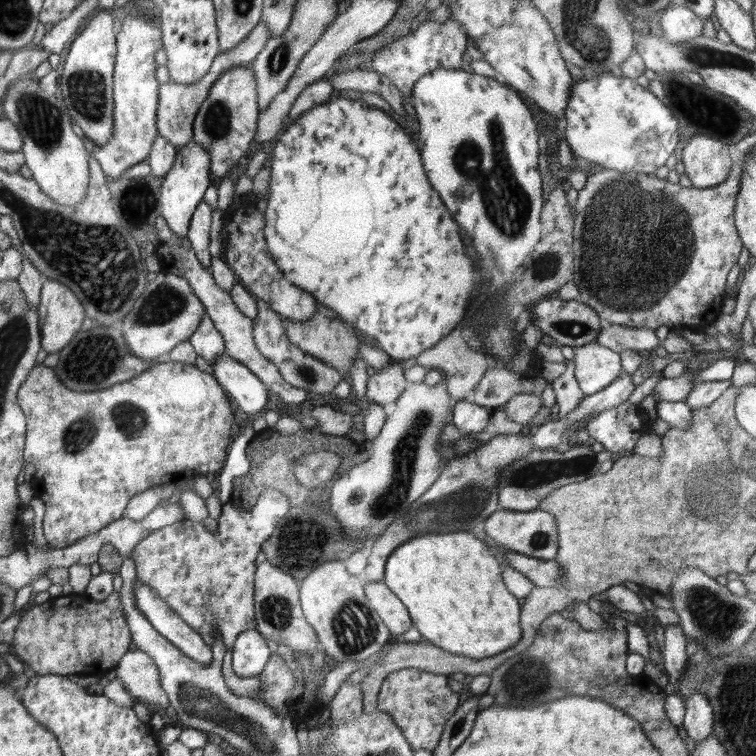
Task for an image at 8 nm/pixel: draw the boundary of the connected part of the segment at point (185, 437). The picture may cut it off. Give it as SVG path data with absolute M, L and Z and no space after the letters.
M167 358L150 366L149 370L135 376L134 380L114 384L114 388L106 388L94 392L80 392L72 390L63 385L58 379L52 367L44 365L34 365L22 386L18 389L18 404L26 416L26 440L24 445L24 460L31 462L35 466L35 474L31 480L32 488L35 490L35 497L40 498L45 504L43 517L43 533L47 544L53 548L66 548L74 544L77 540L85 536L94 534L100 529L108 526L111 522L124 516L124 509L132 495L145 491L156 485L166 485L171 483L176 485L182 480L193 480L196 476L205 475L211 477L226 462L228 448L228 438L232 430L232 420L234 418L235 406L228 399L227 394L222 390L216 378L209 373L198 370L194 364L186 364L170 361Z

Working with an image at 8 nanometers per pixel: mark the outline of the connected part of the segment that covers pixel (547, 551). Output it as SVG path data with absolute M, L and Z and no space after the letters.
M500 506L484 520L484 532L504 550L508 549L540 560L555 560L558 552L559 536L555 516L540 509L520 512Z

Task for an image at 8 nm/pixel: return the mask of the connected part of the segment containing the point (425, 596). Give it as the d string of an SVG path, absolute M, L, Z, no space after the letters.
M452 532L446 534L438 534L434 536L420 536L420 538L410 538L406 540L402 546L394 548L394 552L390 553L385 564L385 586L406 606L409 615L411 616L413 626L424 637L428 643L434 647L439 647L442 650L451 652L458 656L472 658L474 660L482 660L496 656L501 652L507 651L520 643L522 637L522 629L520 628L520 615L522 601L513 596L505 584L502 582L501 566L498 559L492 554L485 545L485 542L474 537L468 532Z

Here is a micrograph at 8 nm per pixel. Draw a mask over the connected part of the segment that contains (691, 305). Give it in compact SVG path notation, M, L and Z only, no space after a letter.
M743 159L736 162L732 166L728 179L712 188L683 187L680 183L674 184L668 179L657 178L654 174L643 174L642 172L622 173L610 172L610 170L604 170L598 174L589 172L584 188L578 191L575 206L576 216L573 217L573 254L576 254L576 246L580 250L580 270L574 272L571 280L576 283L578 288L579 296L576 299L590 305L605 324L619 324L634 328L648 327L654 330L665 324L671 330L688 328L696 331L704 331L708 325L713 324L727 297L726 276L732 266L738 264L738 256L743 247L734 220L734 205L738 189L740 189L743 162L745 162Z

